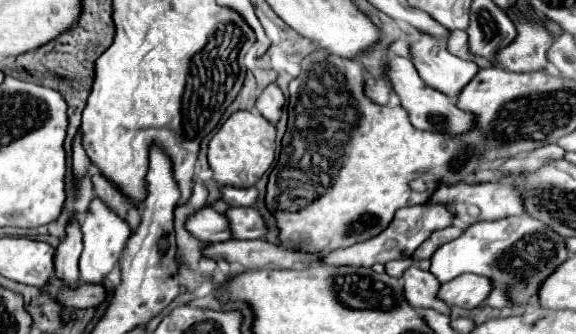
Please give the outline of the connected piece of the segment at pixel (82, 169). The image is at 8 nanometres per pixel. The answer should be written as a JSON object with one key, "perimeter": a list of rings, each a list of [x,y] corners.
{"perimeter":[[[76,134],[72,148],[74,148],[74,154],[72,154],[72,160],[74,160],[74,174],[76,174],[76,178],[80,180],[80,178],[82,178],[82,176],[86,176],[86,174],[88,174],[88,170],[90,170],[88,156],[86,156],[86,152],[84,152],[82,144],[80,144],[80,134]]]}

